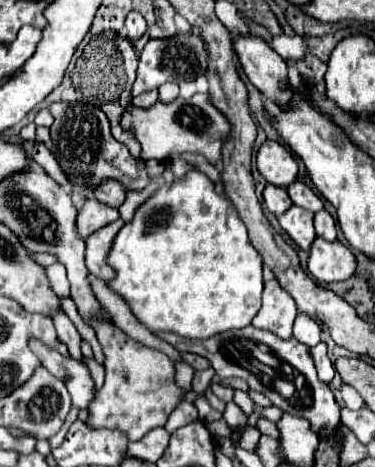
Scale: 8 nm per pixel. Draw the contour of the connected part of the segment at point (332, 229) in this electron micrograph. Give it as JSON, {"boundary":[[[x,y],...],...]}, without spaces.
{"boundary":[[[322,209],[314,215],[314,227],[316,227],[318,237],[322,237],[326,241],[336,241],[336,223],[326,209]]]}

